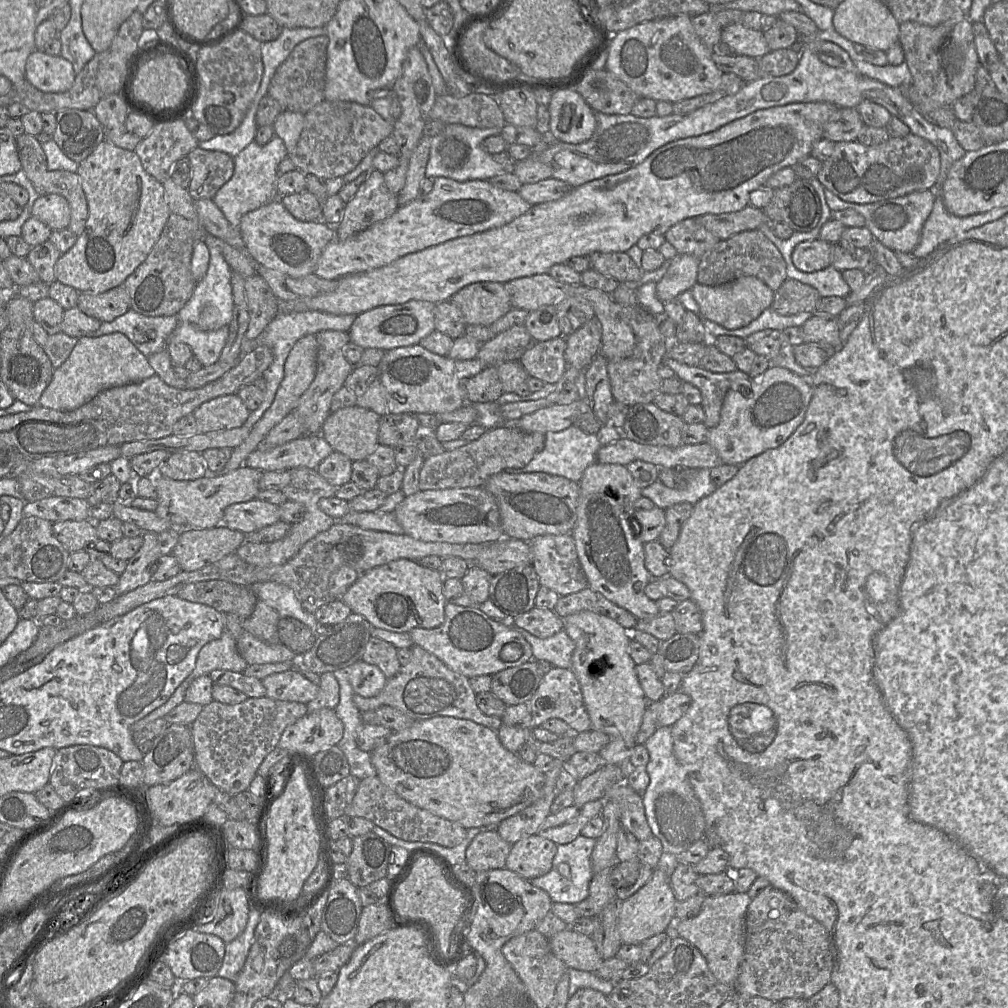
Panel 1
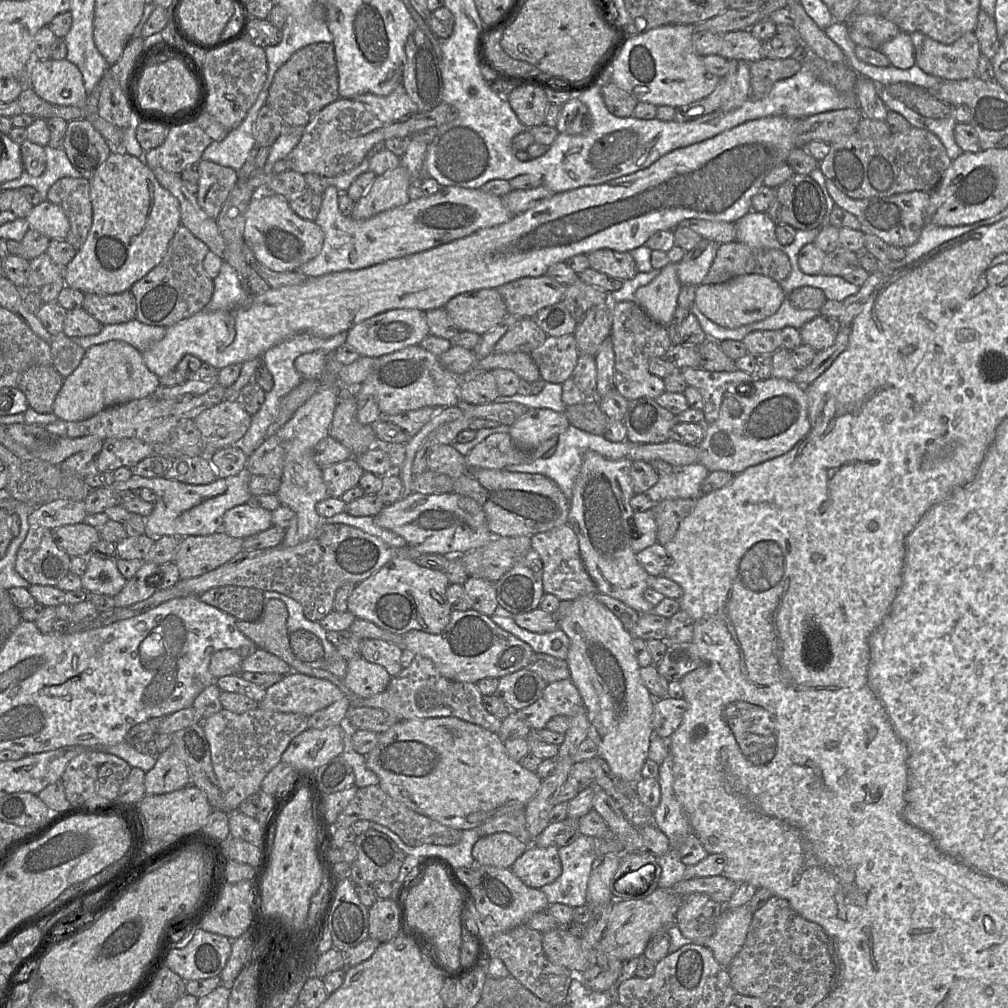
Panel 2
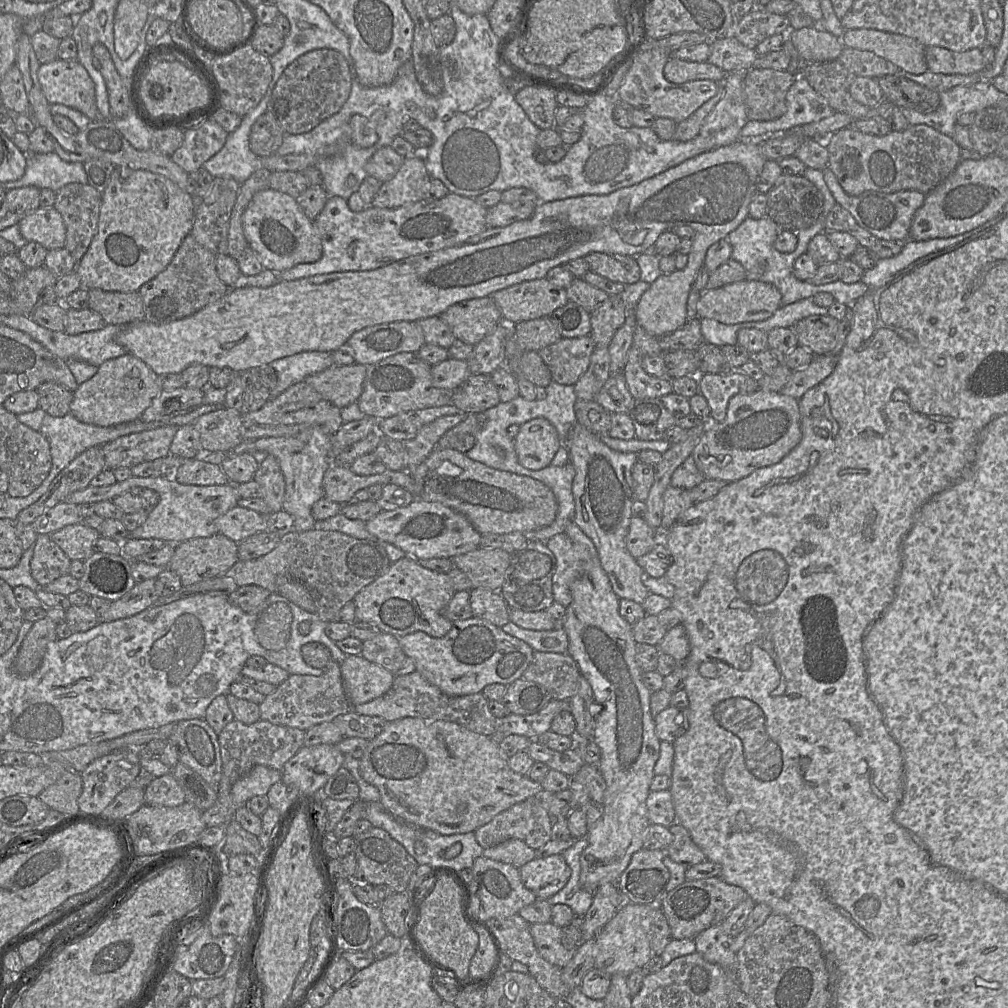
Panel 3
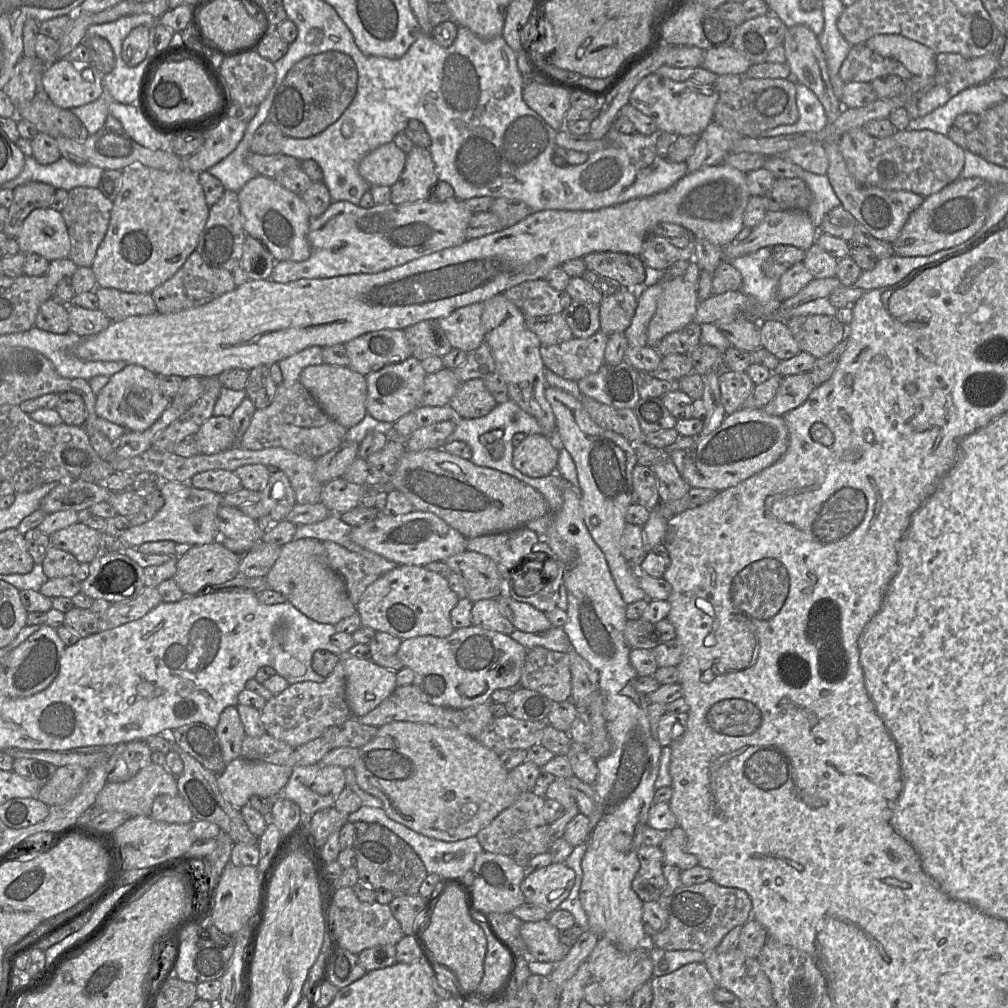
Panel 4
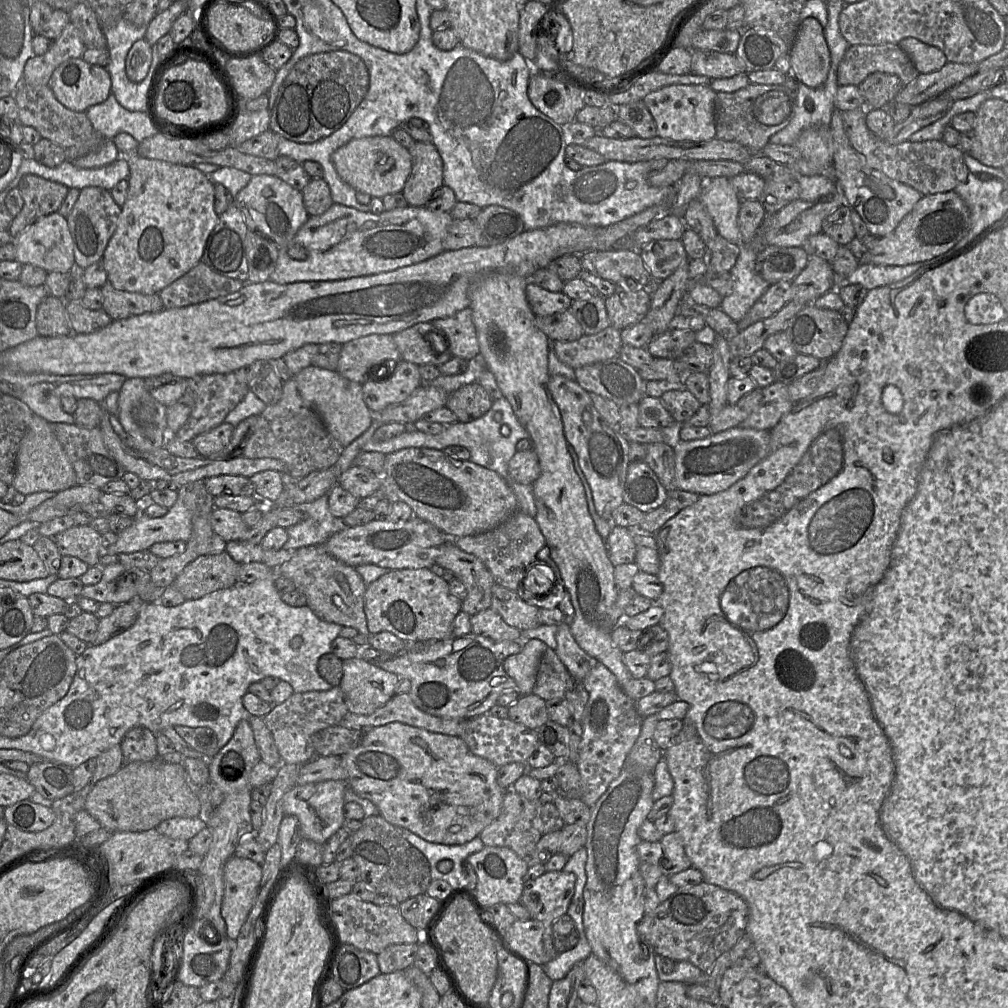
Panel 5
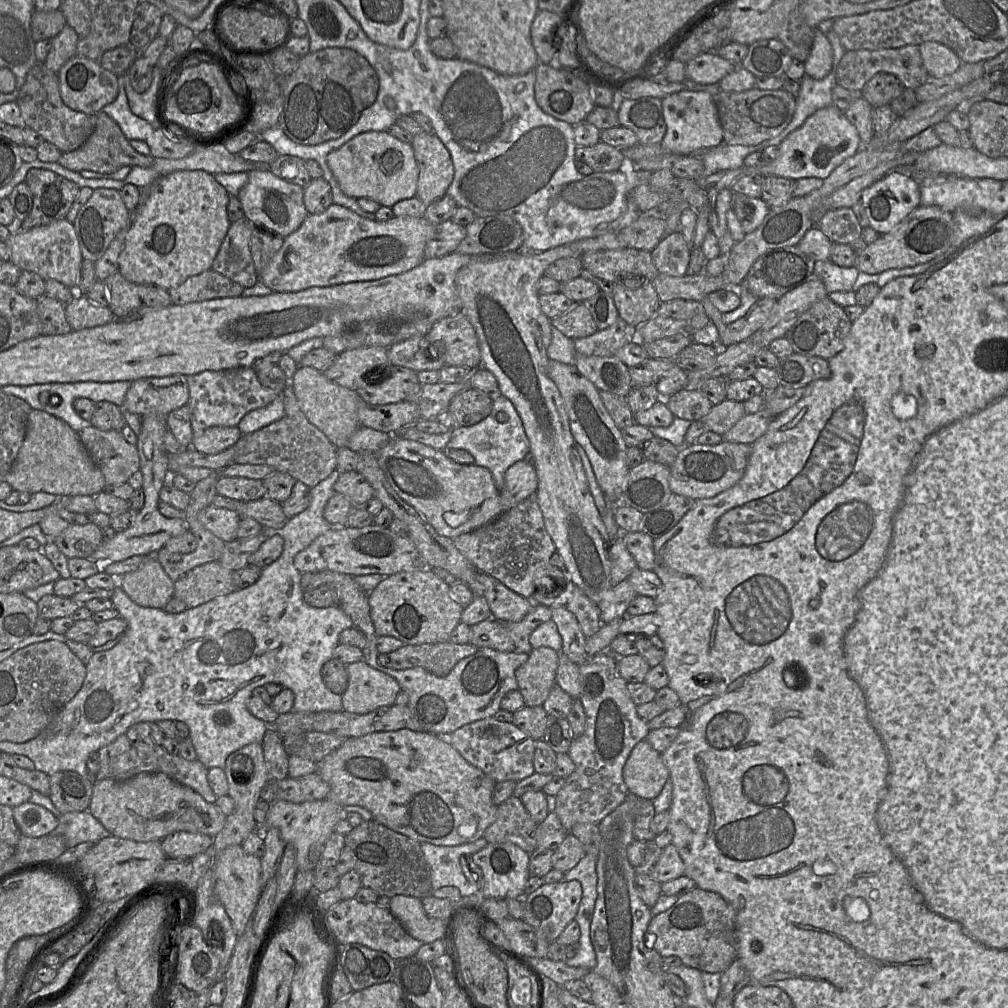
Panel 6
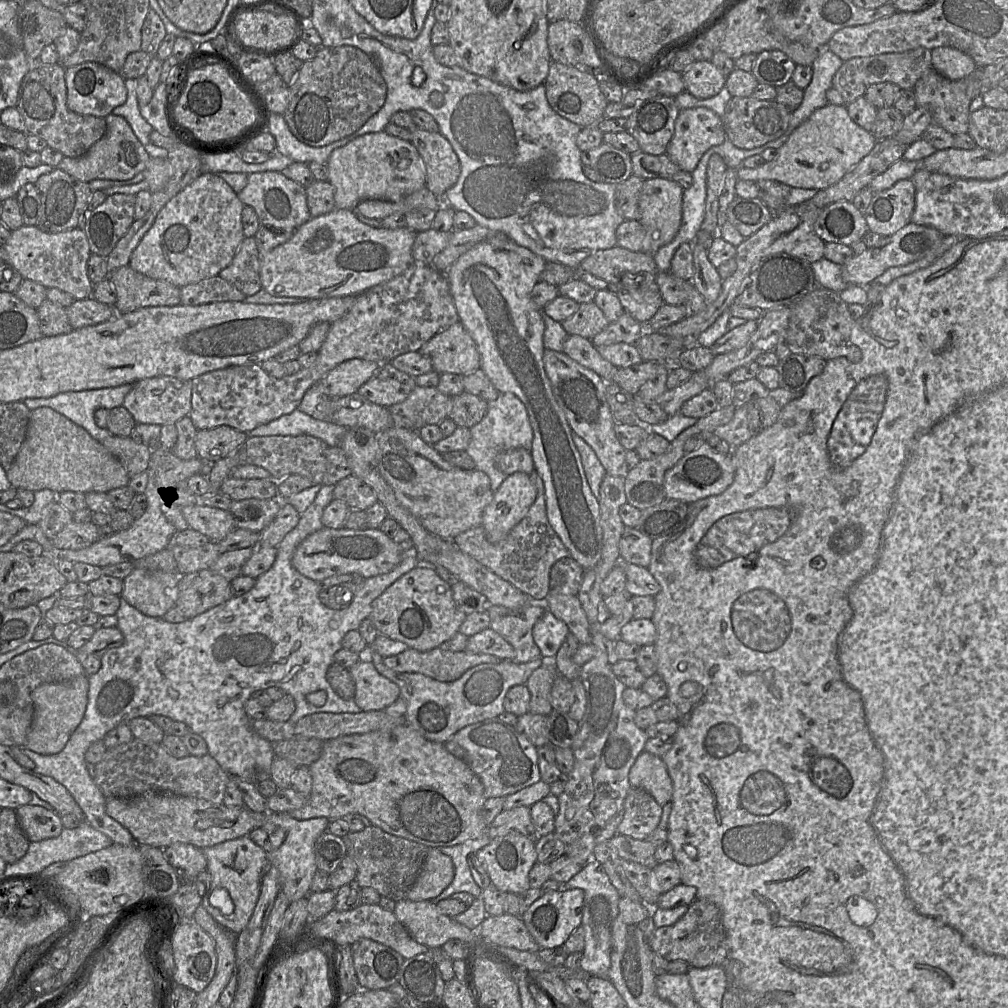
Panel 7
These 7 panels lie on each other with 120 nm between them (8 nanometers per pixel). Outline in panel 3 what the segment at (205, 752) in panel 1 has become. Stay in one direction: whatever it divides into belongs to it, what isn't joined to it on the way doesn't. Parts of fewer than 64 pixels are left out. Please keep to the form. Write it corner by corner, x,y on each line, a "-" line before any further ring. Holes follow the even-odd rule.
236,719
227,724
218,734
222,760
222,776
217,786
218,797
209,809
203,812
206,827
227,825
238,807
233,802
231,789
234,783
255,766
267,766
282,771
285,763
303,747
304,730
276,725
266,720
244,724

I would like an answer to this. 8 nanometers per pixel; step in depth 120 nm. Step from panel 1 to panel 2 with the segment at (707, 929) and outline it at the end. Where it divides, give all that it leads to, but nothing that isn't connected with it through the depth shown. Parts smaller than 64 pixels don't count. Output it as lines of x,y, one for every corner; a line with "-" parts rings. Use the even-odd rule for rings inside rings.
747,904
737,908
724,907
716,931
707,941
707,947
724,968
728,969
745,944
752,916

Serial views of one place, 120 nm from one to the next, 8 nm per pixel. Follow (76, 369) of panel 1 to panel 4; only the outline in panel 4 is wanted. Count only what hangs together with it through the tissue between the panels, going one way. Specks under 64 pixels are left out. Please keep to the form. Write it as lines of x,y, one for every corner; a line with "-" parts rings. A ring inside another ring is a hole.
126,364
119,372
109,377
107,384
96,395
95,412
98,417
124,427
128,431
142,432
150,428
170,405
158,386
156,374
137,364

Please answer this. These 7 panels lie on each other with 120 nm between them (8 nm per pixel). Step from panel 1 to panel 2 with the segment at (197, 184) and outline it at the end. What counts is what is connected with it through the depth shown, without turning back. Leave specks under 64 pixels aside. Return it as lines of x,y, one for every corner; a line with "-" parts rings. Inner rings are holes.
204,159
197,164
199,180
196,198
199,206
215,220
238,181
237,171

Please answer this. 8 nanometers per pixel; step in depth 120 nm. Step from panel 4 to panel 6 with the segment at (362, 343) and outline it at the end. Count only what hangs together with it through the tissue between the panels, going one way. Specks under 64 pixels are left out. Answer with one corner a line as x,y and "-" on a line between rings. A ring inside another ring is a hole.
381,346
360,347
337,355
324,375
340,386
358,391
365,387
374,368
388,366
388,349

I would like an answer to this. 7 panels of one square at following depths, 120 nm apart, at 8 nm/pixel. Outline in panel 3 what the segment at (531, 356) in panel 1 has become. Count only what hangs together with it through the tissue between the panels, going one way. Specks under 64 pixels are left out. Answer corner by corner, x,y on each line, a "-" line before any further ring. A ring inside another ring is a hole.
588,336
561,338
538,352
548,367
552,380
561,385
573,385
587,371
596,346

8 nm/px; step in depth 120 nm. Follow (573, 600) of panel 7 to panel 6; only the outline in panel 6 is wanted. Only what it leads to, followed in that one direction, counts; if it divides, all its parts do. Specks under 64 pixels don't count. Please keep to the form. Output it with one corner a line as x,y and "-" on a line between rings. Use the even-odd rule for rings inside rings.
565,606
552,608
552,620
562,637
561,651
574,663
581,665
590,656
586,651
586,639
576,616

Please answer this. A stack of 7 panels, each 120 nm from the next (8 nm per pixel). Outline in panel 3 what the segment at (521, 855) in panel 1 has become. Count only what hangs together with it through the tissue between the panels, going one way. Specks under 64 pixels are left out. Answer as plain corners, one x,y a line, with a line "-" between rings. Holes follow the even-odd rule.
562,854
534,858
519,868
523,885
538,900
548,900
567,884
571,869

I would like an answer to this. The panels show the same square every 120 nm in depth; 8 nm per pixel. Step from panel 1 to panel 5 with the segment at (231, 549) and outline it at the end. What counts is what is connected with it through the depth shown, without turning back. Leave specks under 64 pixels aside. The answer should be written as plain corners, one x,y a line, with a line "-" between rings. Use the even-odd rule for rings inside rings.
226,551
189,563
171,584
186,600
200,599
239,582
239,566

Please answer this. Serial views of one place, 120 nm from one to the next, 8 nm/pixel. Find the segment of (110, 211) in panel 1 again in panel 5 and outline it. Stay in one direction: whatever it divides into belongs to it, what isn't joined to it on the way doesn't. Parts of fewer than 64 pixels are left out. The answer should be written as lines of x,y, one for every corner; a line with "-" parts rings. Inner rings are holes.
121,153
119,158
124,158
129,165
129,177
127,179
128,192
125,203
121,207
121,213
118,218
116,230
110,238
102,257
103,266
107,272
107,282
111,283
117,290
138,292
141,294
158,294
163,288
187,273
201,261
207,238
216,226
219,217
214,210
214,183
208,175
204,174
194,166
149,159
140,156
138,153

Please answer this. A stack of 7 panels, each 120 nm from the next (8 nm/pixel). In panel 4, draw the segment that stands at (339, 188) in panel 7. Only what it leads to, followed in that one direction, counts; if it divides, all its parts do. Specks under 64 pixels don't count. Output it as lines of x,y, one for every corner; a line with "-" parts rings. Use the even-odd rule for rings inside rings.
393,142
383,144
360,160
358,173
369,186
391,187
404,169
406,156

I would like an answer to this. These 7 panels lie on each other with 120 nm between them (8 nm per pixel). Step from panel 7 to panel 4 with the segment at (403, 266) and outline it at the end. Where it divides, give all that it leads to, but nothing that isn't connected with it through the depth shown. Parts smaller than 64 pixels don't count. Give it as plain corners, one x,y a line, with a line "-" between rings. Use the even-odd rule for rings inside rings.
421,200
404,204
375,204
370,208
362,208
348,201
332,201
326,211
316,218
311,218
307,232
307,240
311,254
305,261
277,261
270,279
277,283
293,282
302,278
332,278
350,274
373,274
400,266
413,259
455,247
466,241
465,231
473,215
463,201
450,200
432,203

